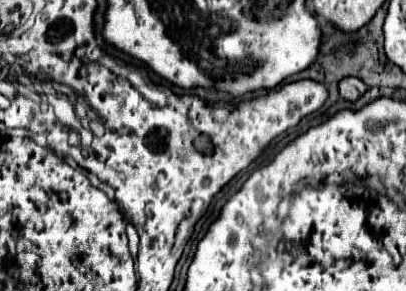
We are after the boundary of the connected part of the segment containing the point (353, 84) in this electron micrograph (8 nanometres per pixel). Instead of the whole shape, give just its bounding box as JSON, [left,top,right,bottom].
[340,78,368,102]

